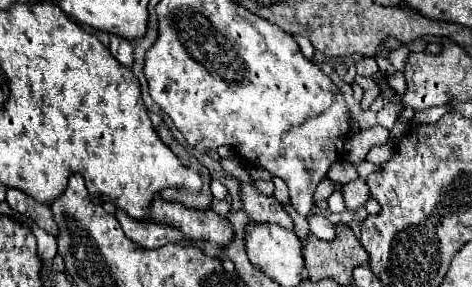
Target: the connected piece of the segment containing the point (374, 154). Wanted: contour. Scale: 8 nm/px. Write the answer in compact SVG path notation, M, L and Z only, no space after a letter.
M389 144L373 146L368 152L366 160L377 164L377 166L381 166L381 164L385 164L391 158L391 150L393 148Z

